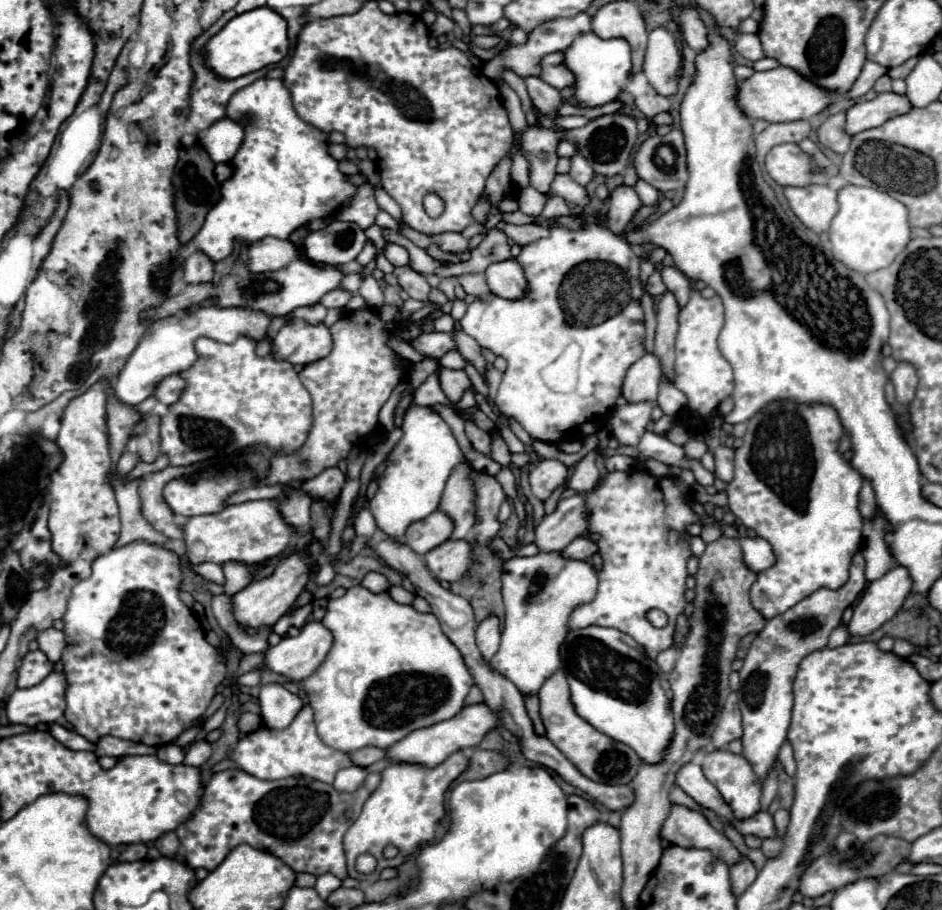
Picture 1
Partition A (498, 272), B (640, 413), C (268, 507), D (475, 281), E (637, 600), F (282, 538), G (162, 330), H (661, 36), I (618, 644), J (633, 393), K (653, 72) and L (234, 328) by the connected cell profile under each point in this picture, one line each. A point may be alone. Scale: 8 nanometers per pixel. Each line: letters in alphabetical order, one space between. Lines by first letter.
A
B
C F
D
E
G L
H K
I
J

